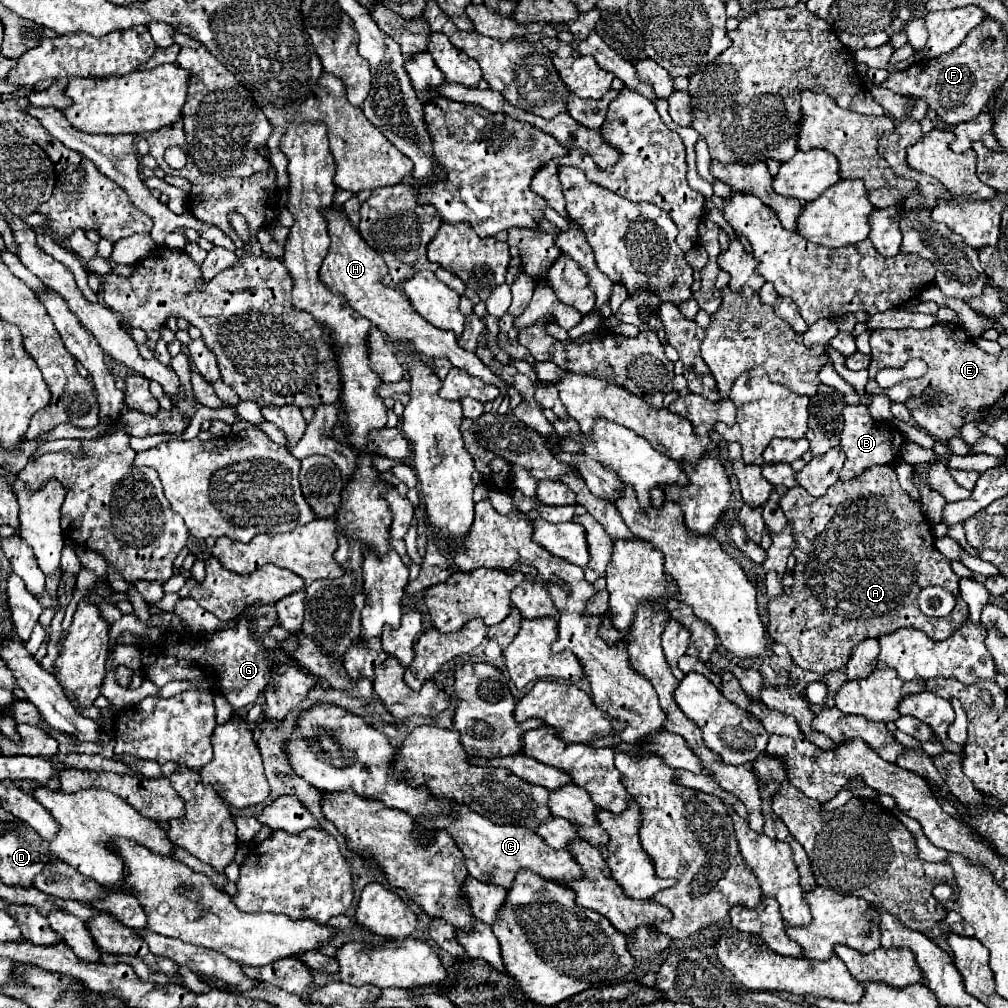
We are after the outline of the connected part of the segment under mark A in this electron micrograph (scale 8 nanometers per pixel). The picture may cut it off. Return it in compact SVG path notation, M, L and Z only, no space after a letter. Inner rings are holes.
M873 466L873 468L869 468L867 472L863 472L861 478L851 480L849 484L837 480L837 482L827 490L827 494L821 496L821 498L813 498L813 496L811 496L809 492L805 492L801 486L789 488L787 494L781 496L779 506L781 506L781 510L785 512L787 520L789 520L789 522L793 524L793 528L795 528L797 546L795 546L795 550L793 550L793 556L797 558L797 566L795 566L795 572L793 572L795 584L791 586L791 594L783 594L783 596L777 596L777 598L771 598L771 600L769 600L769 626L767 626L767 630L769 630L769 634L771 634L771 638L773 638L775 642L781 642L781 644L787 646L787 650L789 650L793 662L795 662L797 666L801 666L803 670L811 670L811 672L817 672L817 674L825 674L825 672L831 672L831 670L843 670L843 668L845 668L845 660L849 660L849 652L853 650L853 644L859 644L859 642L865 640L865 638L881 638L881 636L891 634L891 632L895 632L895 630L899 630L899 628L905 628L905 626L907 626L907 628L917 628L917 630L925 632L927 636L931 636L933 640L945 640L945 638L953 632L953 628L957 628L957 624L963 624L963 620L967 618L969 610L967 610L967 604L963 602L963 598L961 598L961 594L959 594L959 578L957 578L957 574L951 570L949 560L945 560L945 556L941 556L941 552L937 552L937 548L933 548L933 540L935 540L935 536L933 536L933 526L931 526L929 520L925 518L925 514L923 514L923 510L921 510L921 504L913 502L913 500L909 498L909 494L899 486L897 474L895 474L893 468L889 468L889 466ZM937 584L939 584L941 588L949 590L949 592L955 596L955 600L957 600L953 612L951 612L949 616L945 616L945 618L929 618L929 616L921 614L921 612L919 612L919 606L917 606L917 594L921 592L921 588L937 586Z

